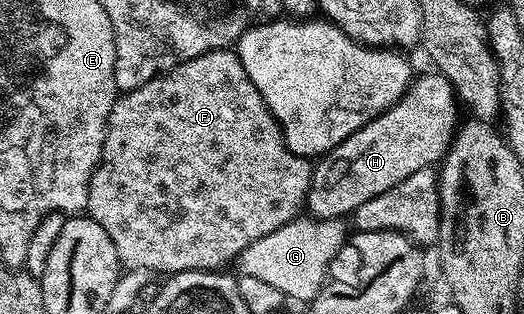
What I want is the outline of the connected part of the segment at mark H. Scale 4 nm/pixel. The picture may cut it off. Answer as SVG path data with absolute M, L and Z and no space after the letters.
M431 72L422 78L421 75L414 77L409 83L409 89L396 104L351 136L347 136L347 140L340 142L334 150L329 151L313 166L313 179L309 185L307 199L308 213L318 219L344 219L347 214L352 215L363 204L367 204L367 200L395 188L395 184L403 184L407 176L415 176L415 172L436 167L449 151L449 145L453 143L453 136L457 132L459 125L457 106L459 107L459 99L453 85L444 75Z

